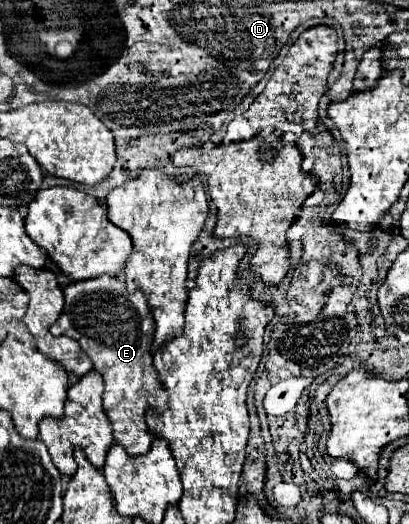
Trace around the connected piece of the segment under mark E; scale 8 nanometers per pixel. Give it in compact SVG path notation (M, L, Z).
M109 274L71 282L65 288L65 308L59 320L49 326L49 332L53 336L65 334L81 344L93 368L103 376L103 410L111 422L115 440L131 456L147 454L151 448L151 432L145 424L145 412L149 408L149 392L155 394L159 390L159 374L151 354L155 320L143 292L127 292L125 282Z

